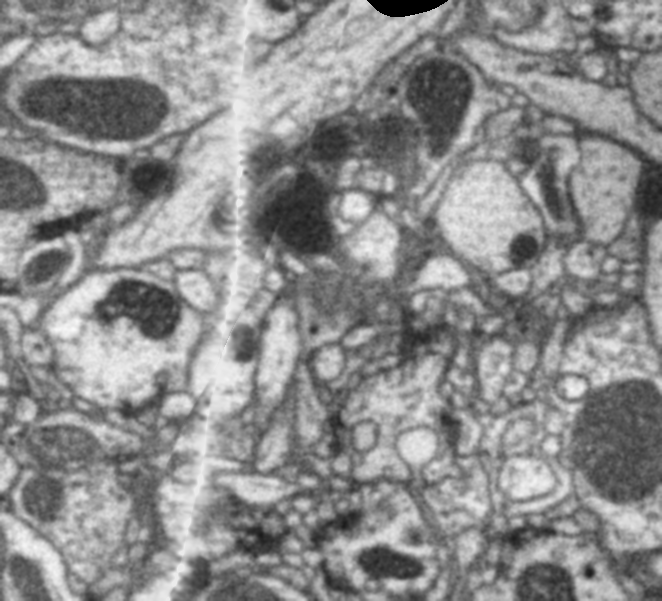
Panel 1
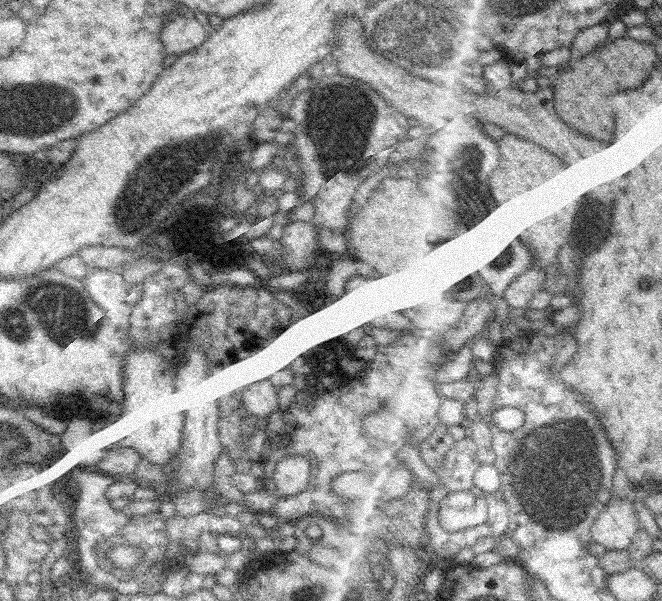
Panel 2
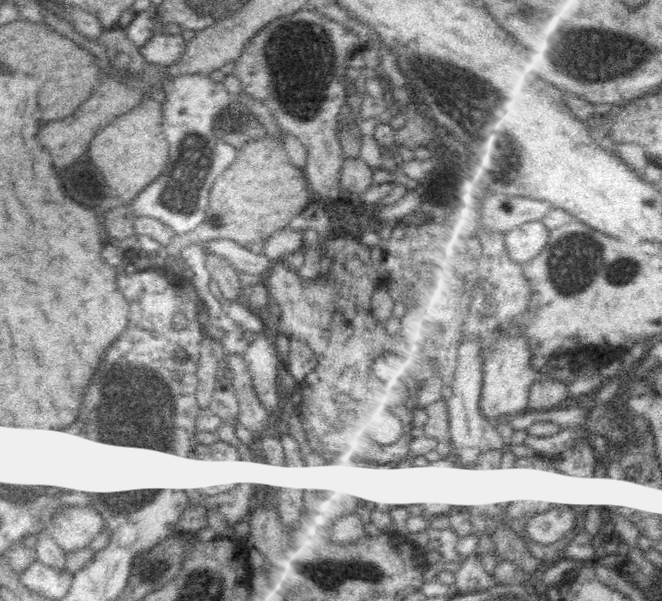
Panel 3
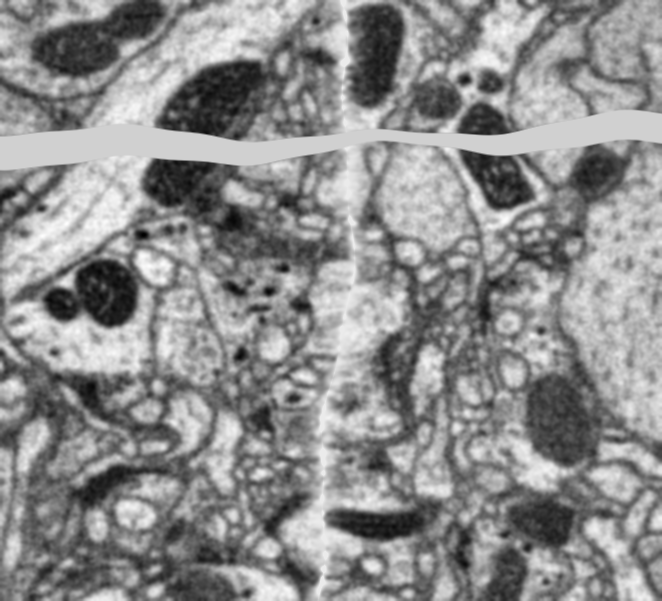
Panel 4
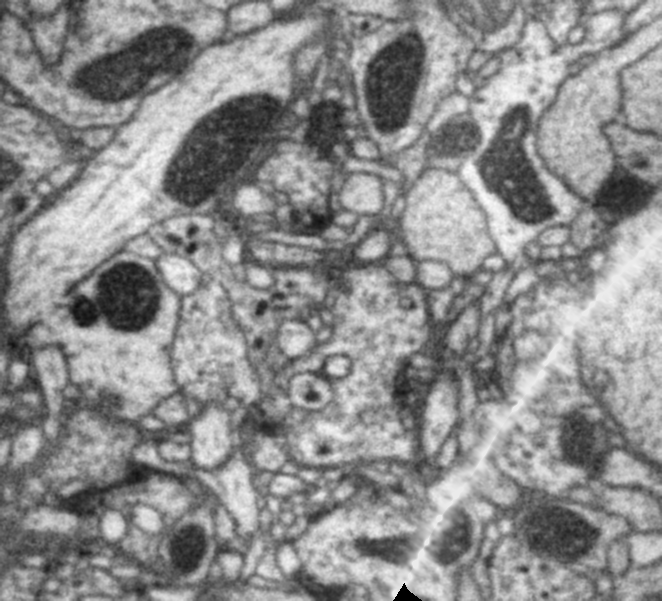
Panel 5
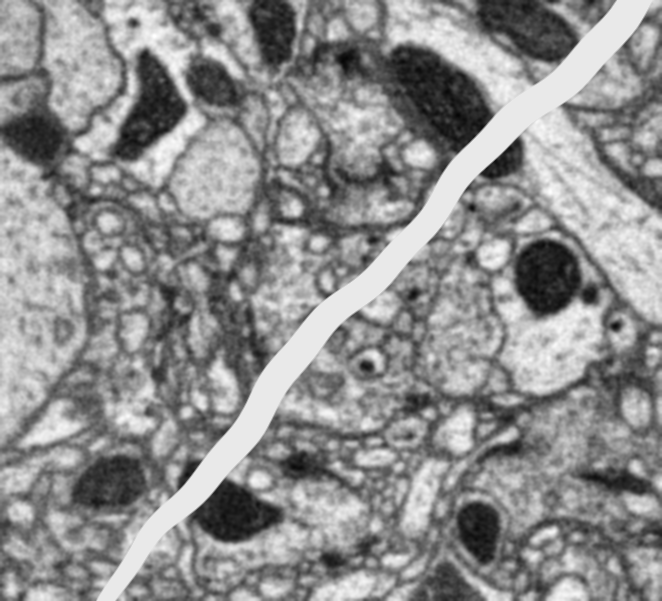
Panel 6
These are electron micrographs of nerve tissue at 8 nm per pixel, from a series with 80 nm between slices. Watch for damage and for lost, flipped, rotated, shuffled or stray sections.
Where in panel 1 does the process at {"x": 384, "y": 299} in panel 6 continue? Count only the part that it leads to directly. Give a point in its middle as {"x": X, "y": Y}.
{"x": 328, "y": 363}

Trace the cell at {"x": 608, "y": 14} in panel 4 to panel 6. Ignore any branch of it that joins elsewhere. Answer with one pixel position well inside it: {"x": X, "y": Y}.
{"x": 2, "y": 31}

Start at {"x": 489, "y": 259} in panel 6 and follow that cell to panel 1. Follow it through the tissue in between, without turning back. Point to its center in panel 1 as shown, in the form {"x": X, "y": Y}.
{"x": 194, "y": 286}

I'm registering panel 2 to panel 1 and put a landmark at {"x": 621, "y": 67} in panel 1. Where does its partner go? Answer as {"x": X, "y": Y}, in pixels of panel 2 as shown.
{"x": 539, "y": 71}

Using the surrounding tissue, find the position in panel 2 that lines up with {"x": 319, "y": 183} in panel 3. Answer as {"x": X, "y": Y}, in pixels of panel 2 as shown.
{"x": 340, "y": 236}

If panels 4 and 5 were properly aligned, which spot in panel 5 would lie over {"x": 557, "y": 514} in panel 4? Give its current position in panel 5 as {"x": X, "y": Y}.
{"x": 579, "y": 529}

